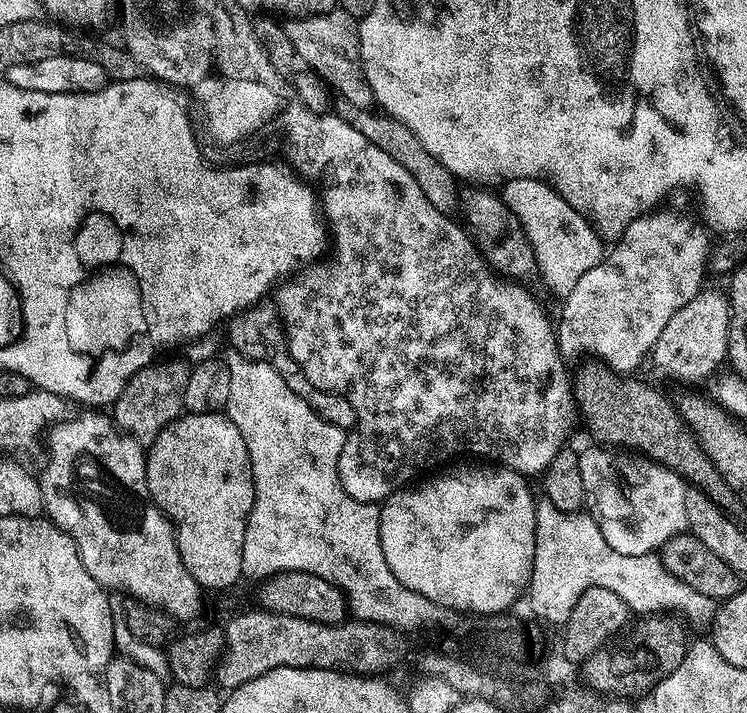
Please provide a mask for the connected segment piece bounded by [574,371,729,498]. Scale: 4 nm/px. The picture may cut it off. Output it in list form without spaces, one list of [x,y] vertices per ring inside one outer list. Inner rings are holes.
[[[588,372],[580,380],[580,385],[575,385],[574,400],[580,403],[580,412],[584,415],[584,424],[588,427],[588,432],[593,436],[597,445],[603,446],[608,450],[624,450],[620,448],[633,448],[633,453],[641,457],[658,463],[663,468],[669,468],[670,471],[676,472],[685,482],[693,489],[699,490],[708,498],[715,498],[719,492],[727,493],[729,486],[718,474],[714,462],[710,462],[708,455],[704,453],[704,448],[696,440],[696,434],[688,425],[687,420],[675,408],[670,401],[664,396],[659,396],[652,388],[647,388],[640,380],[636,378],[616,378],[620,380],[611,380],[607,376],[609,373]]]

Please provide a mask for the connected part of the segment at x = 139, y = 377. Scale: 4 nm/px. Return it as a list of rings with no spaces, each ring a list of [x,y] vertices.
[[[183,359],[163,360],[140,368],[138,374],[130,378],[126,390],[122,390],[110,412],[111,419],[121,433],[133,436],[135,440],[141,442],[152,441],[167,424],[179,420],[184,412],[189,365]]]

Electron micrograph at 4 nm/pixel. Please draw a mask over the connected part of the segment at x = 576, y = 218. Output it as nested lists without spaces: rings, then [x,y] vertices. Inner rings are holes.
[[[539,177],[508,180],[501,188],[501,200],[518,218],[534,250],[541,282],[543,280],[547,288],[563,300],[574,290],[583,274],[604,262],[606,246],[603,237],[587,217],[570,206],[554,187]]]

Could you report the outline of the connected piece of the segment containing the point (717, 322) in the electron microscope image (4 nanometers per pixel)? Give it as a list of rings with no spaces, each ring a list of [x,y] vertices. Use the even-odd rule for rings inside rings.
[[[701,290],[666,322],[666,330],[658,334],[658,342],[651,350],[650,364],[672,380],[696,384],[706,379],[720,363],[723,365],[727,355],[728,301],[723,295],[711,296],[708,290]]]

